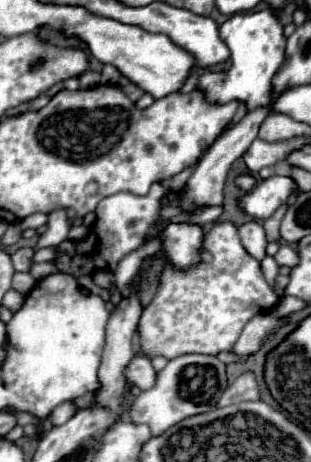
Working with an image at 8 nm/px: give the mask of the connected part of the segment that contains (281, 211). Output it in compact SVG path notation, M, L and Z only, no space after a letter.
M287 204L280 206L270 218L266 218L266 220L262 222L262 226L264 226L264 230L266 230L266 240L268 240L268 242L278 242L278 240L280 240L280 224L287 209Z

